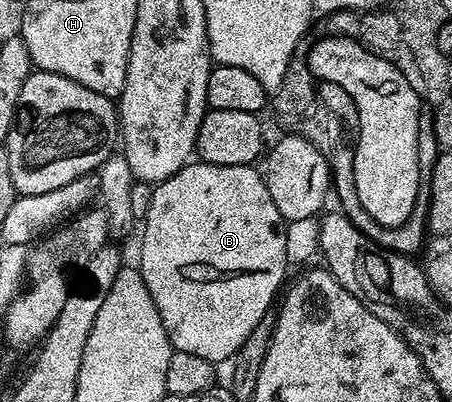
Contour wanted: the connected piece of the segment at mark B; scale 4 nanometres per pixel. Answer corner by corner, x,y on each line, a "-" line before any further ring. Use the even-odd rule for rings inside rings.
198,160
196,163
185,165
178,173
171,175
154,188
151,211
147,211
143,222
145,230
141,233
139,268
143,275
143,283
147,283
147,291
151,291
151,299
159,311
159,319
163,319
163,327
176,351
187,351
187,355
199,355
199,359
207,359
214,363
228,362
237,354
239,347
247,343
247,335
251,335
251,331
259,327
259,319
263,319
263,315
274,308
286,284
285,269
287,270
289,260
285,250
283,219
279,215
279,207
275,207
271,200
271,191
267,191
264,176
255,170
253,165
209,165

